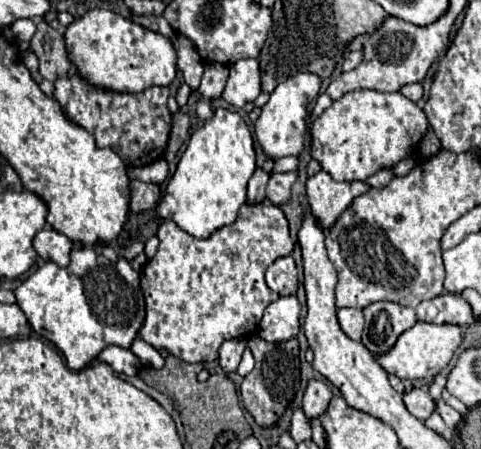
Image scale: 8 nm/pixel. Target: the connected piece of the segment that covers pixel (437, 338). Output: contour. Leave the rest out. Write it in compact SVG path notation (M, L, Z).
M416 322L410 330L406 330L392 350L388 350L384 356L378 358L380 366L398 378L432 378L442 368L446 368L456 354L456 350L462 346L462 328L458 324L428 324L428 322Z

